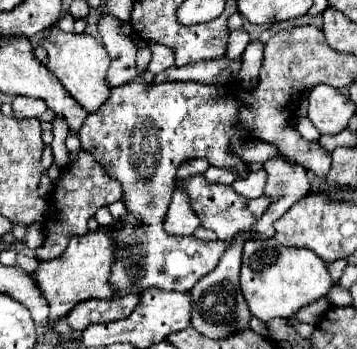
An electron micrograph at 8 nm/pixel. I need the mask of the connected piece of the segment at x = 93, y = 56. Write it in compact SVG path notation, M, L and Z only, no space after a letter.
M53 26L45 32L45 38L39 42L47 50L47 68L57 76L63 88L89 112L95 112L109 94L109 86L105 84L105 72L111 64L105 46L87 32L63 32L59 26Z

